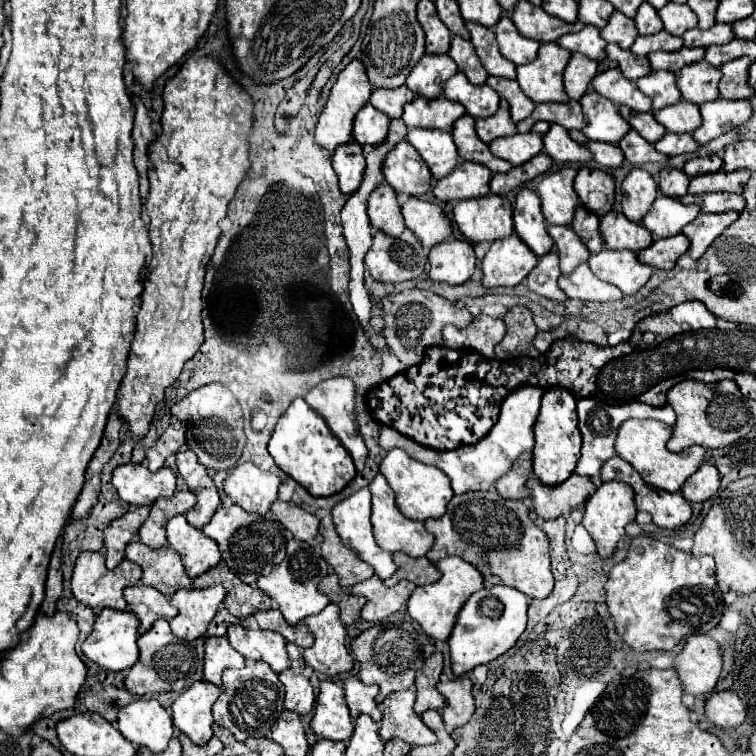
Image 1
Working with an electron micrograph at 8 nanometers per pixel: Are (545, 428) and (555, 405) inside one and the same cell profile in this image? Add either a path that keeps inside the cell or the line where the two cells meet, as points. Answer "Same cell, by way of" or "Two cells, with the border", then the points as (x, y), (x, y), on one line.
Same cell, by way of (552, 416)

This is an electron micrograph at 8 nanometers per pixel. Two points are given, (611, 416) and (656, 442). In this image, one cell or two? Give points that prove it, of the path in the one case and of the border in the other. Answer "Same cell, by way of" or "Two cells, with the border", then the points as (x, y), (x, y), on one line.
Two cells, with the border (617, 456), (614, 443), (618, 429), (624, 421), (631, 418), (653, 419), (673, 426)

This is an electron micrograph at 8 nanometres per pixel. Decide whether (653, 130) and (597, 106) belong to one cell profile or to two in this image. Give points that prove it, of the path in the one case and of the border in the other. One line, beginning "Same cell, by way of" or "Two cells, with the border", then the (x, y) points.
Two cells, with the border (619, 106), (618, 111), (620, 112), (620, 115), (624, 119), (626, 119), (626, 121), (628, 121), (631, 128)

